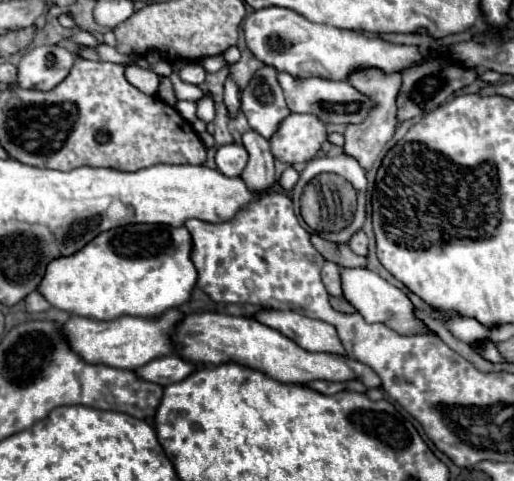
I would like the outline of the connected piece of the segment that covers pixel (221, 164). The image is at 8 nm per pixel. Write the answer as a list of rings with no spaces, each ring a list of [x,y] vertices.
[[[235,143],[219,147],[219,151],[215,155],[217,169],[227,177],[239,177],[247,165],[247,159],[249,159],[249,153],[245,151],[245,147],[235,145]]]

